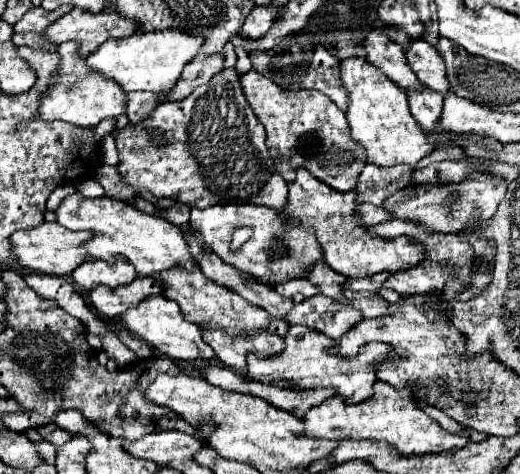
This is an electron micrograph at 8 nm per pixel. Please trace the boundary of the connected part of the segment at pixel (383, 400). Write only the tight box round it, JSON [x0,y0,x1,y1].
[304,382,468,456]

